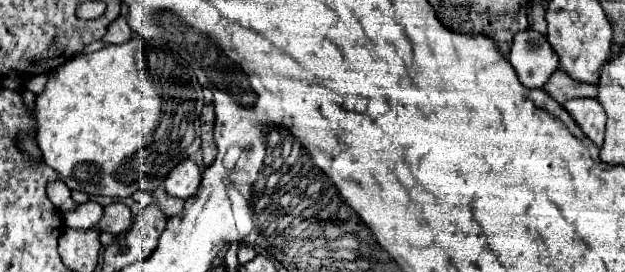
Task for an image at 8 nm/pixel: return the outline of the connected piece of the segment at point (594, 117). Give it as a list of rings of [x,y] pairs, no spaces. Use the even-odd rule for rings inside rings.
[[[570,99],[564,103],[564,109],[570,117],[578,123],[582,133],[598,147],[604,141],[604,127],[606,127],[606,113],[596,99]]]

